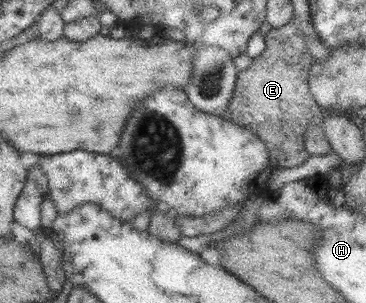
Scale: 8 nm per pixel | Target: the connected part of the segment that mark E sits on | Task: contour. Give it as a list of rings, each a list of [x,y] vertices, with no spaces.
[[[290,21],[278,28],[272,27],[265,34],[264,42],[266,46],[262,54],[251,59],[251,63],[243,71],[237,71],[233,95],[221,117],[251,130],[251,133],[264,143],[272,169],[290,168],[311,158],[303,143],[305,132],[307,126],[320,125],[325,112],[319,108],[310,94],[308,71],[312,59],[294,22]]]

